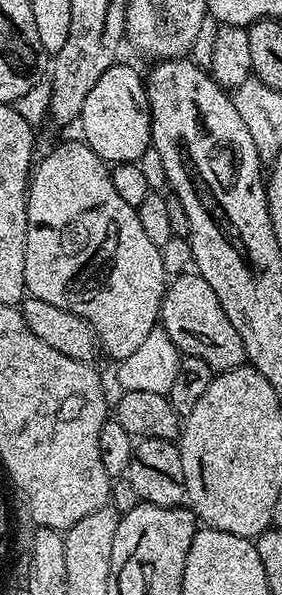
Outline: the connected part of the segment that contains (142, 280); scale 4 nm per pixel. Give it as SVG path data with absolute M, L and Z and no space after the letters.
M84 140L77 142L61 142L45 159L38 161L31 171L29 179L29 193L26 197L27 204L27 248L25 249L25 289L32 297L39 300L47 300L47 304L55 304L55 308L63 308L63 312L75 312L85 321L93 333L97 335L100 349L105 350L114 360L120 360L131 356L143 339L159 325L159 312L161 302L167 285L167 275L163 268L162 247L151 242L150 237L143 232L137 210L119 192L115 192L115 184L110 167L102 158L93 151Z

